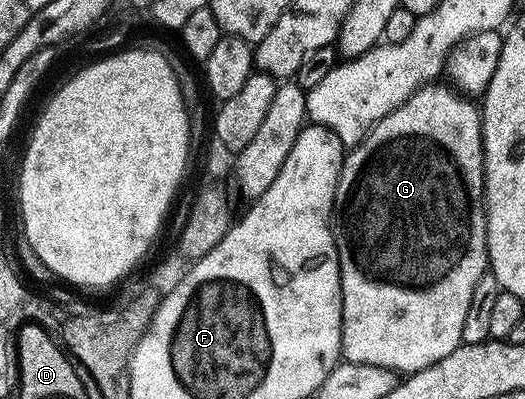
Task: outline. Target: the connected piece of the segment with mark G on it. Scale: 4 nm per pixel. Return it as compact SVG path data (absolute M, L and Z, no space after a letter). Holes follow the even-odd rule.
M422 86L413 95L403 101L393 112L387 113L384 123L394 124L397 128L409 128L412 124L422 124L425 129L409 128L405 136L393 132L389 144L397 148L397 156L381 164L381 152L373 148L377 140L373 134L365 136L363 143L348 149L345 161L341 164L341 173L337 179L337 189L333 199L333 245L337 248L337 257L341 267L341 350L340 355L346 361L371 366L385 367L399 374L412 374L429 368L435 362L451 356L460 348L463 334L463 318L467 318L467 306L471 306L471 294L475 294L475 285L489 268L489 247L485 237L485 154L481 146L481 113L472 99L456 94L452 89ZM365 147L373 148L365 156Z

